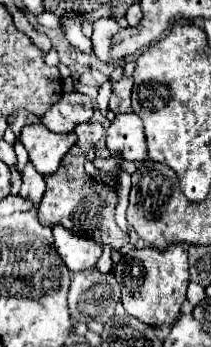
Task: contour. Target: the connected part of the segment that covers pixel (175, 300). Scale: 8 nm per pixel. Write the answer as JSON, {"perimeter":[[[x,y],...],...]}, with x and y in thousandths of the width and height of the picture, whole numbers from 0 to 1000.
{"perimeter":[[[806,703],[787,720],[626,720],[559,749],[540,790],[578,824],[578,882],[616,911],[711,939],[806,939],[834,928],[891,836],[891,732],[863,703]]]}

